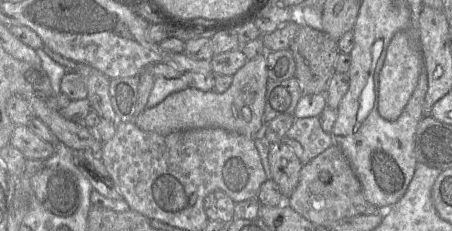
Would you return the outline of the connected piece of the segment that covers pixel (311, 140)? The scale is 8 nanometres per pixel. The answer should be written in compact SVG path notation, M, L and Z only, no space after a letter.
M318 117L296 118L286 137L298 141L309 159L334 144L331 133L325 132Z

